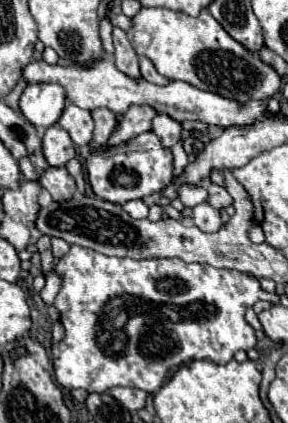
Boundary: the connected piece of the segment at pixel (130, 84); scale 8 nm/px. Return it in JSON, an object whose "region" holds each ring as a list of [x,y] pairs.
{"region":[[[107,57],[97,59],[89,63],[89,67],[77,67],[73,65],[49,65],[43,59],[41,61],[31,61],[21,69],[21,77],[27,83],[59,83],[67,91],[67,99],[81,107],[81,109],[97,109],[97,107],[107,107],[113,113],[125,113],[131,105],[151,105],[157,107],[157,111],[169,115],[171,119],[183,123],[183,121],[203,121],[211,127],[251,127],[255,121],[271,117],[267,111],[267,101],[261,99],[261,103],[249,99],[249,103],[237,103],[235,99],[221,97],[211,91],[201,91],[189,83],[183,81],[171,81],[165,87],[157,87],[147,83],[143,77],[139,79],[129,79],[129,75],[117,71],[115,63]]]}

